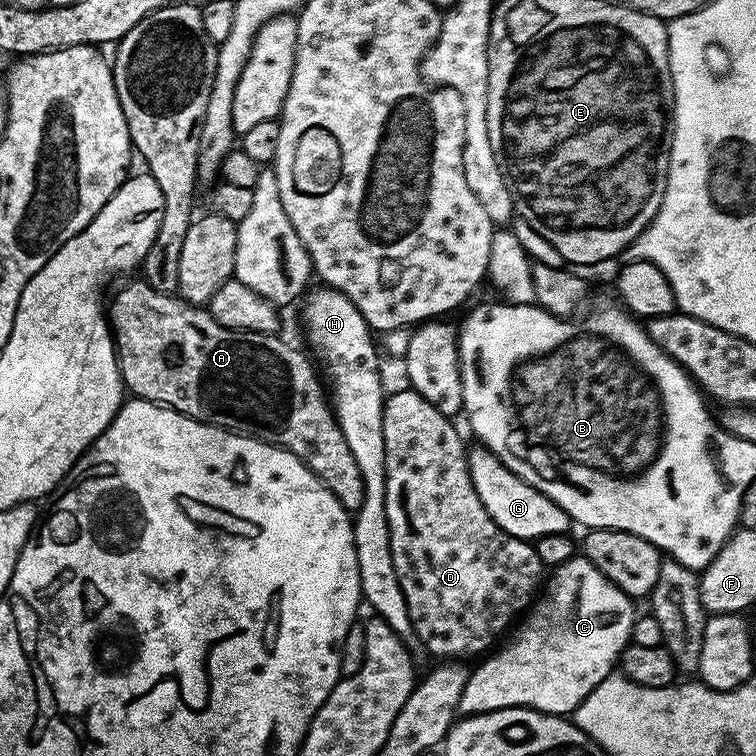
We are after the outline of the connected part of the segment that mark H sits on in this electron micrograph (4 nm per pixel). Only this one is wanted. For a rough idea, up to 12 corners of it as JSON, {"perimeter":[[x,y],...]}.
{"perimeter":[[313,287],[304,324],[362,474],[352,527],[361,597],[413,663],[386,518],[386,391],[374,332],[344,292]]}

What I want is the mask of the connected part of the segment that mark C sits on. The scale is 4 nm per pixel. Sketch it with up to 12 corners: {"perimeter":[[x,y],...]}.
{"perimeter":[[577,554],[469,673],[461,715],[569,715],[637,613]]}

